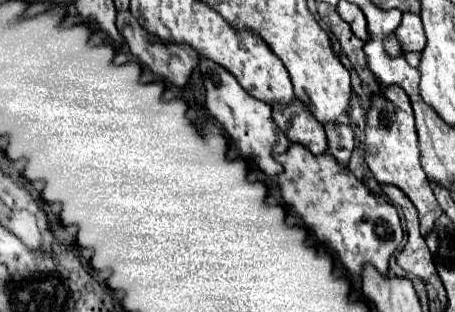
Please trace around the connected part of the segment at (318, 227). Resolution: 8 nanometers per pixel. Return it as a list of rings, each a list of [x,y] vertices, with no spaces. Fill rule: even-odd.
[[[291,145],[287,153],[279,155],[277,161],[283,165],[283,173],[279,175],[279,187],[283,201],[291,205],[291,209],[303,219],[303,223],[315,233],[315,237],[325,243],[345,265],[345,269],[353,277],[361,277],[365,265],[373,265],[381,275],[387,275],[389,257],[399,247],[403,239],[403,229],[399,223],[397,209],[381,195],[373,195],[347,167],[341,167],[329,153],[313,155],[303,145]]]

